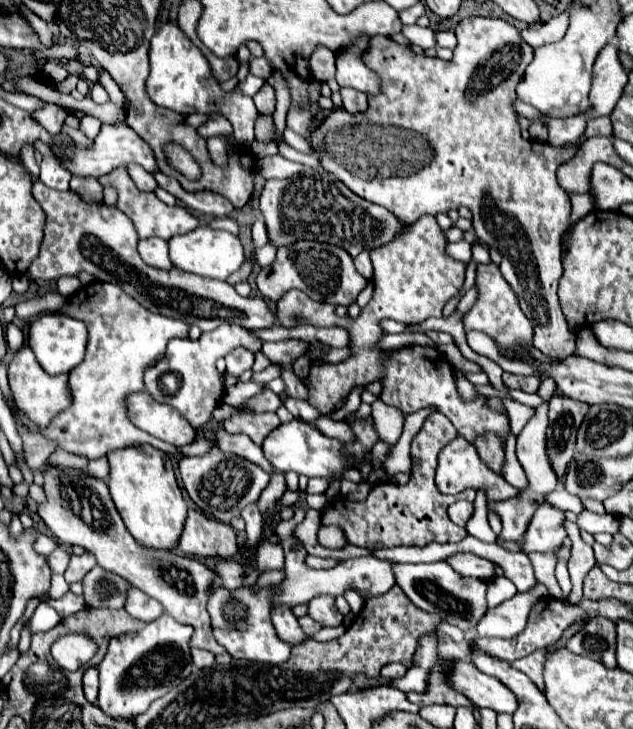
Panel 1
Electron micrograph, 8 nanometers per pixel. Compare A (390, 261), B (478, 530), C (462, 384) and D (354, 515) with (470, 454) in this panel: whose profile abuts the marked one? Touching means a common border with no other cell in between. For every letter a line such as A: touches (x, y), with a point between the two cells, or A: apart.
A: touches (466, 439)
B: touches (485, 492)
C: apart
D: touches (437, 464)

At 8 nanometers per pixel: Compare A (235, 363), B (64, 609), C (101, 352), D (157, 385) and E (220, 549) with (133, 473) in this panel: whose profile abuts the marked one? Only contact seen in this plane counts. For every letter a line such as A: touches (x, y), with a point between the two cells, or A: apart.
A: apart
B: apart
C: touches (139, 445)
D: apart
E: touches (183, 528)

